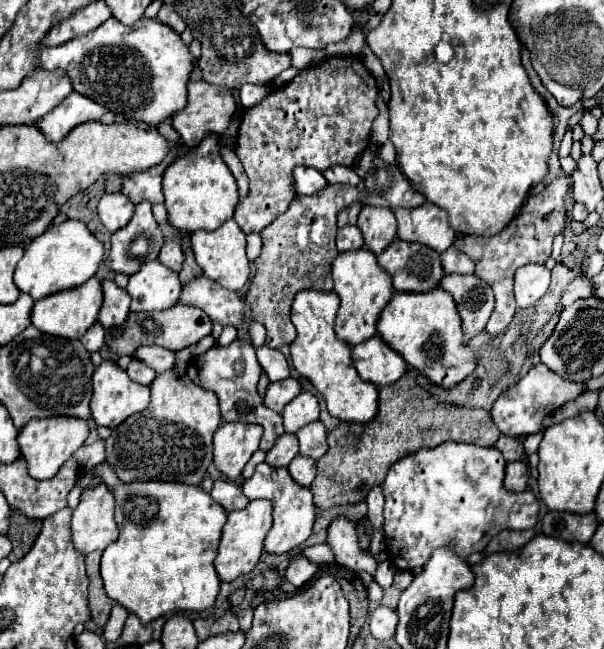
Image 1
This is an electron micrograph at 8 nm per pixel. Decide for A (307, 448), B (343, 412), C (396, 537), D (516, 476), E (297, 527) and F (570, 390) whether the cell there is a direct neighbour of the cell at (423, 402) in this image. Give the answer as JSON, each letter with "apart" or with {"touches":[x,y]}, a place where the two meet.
{"A":{"touches":[327,449]},"B":{"touches":[365,421]},"C":{"touches":[430,448]},"D":"apart","E":{"touches":[312,496]},"F":{"touches":[493,422]}}

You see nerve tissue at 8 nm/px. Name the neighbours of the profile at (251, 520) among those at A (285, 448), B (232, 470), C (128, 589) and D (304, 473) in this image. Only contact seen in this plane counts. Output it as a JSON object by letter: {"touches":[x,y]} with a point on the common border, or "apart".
{"A":"apart","B":"apart","C":{"touches":[217,548]},"D":"apart"}

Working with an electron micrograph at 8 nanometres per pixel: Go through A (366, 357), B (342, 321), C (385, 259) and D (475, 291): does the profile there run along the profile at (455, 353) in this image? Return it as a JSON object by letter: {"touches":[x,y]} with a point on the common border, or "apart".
{"A":{"touches":[394,350]},"B":{"touches":[381,311]},"C":{"touches":[416,292]},"D":{"touches":[456,309]}}

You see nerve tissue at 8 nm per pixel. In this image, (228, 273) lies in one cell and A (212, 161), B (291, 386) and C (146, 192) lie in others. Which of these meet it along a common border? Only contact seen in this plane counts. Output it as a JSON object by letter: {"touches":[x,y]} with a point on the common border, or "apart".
{"A":{"touches":[209,229]},"B":"apart","C":"apart"}

